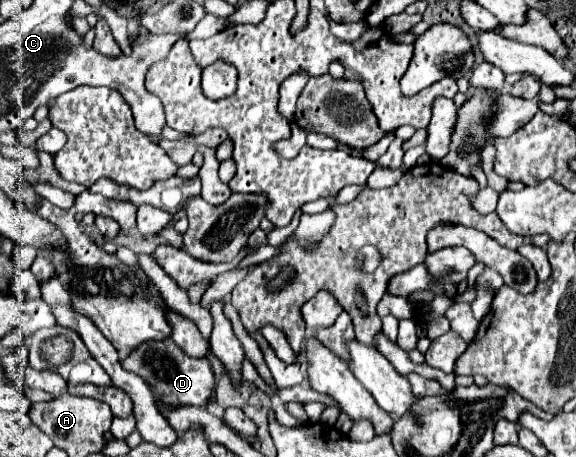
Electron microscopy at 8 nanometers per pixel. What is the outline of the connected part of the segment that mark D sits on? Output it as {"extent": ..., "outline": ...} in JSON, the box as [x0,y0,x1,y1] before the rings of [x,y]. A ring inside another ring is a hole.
{"extent":[120,342,214,406],"outline":[[[142,342],[136,346],[124,360],[120,360],[124,370],[130,370],[144,378],[144,382],[150,386],[150,392],[156,400],[162,400],[164,404],[186,404],[186,406],[204,406],[214,390],[214,374],[206,358],[192,358],[188,354],[182,354],[178,358],[178,346],[172,342]],[[142,352],[150,358],[142,358]]]}

